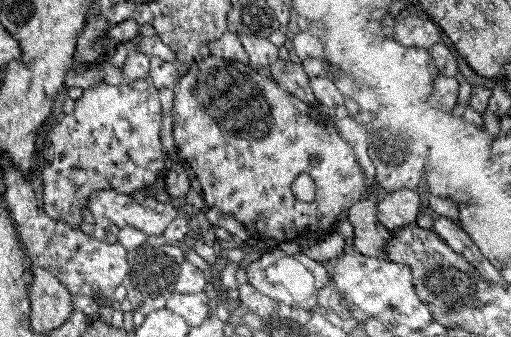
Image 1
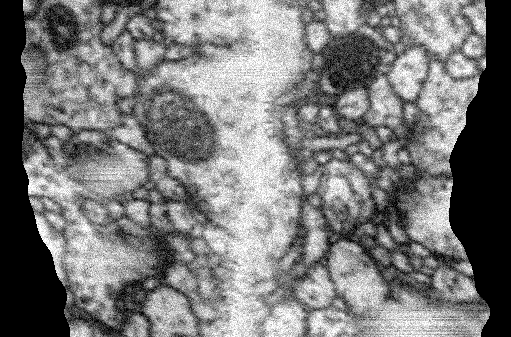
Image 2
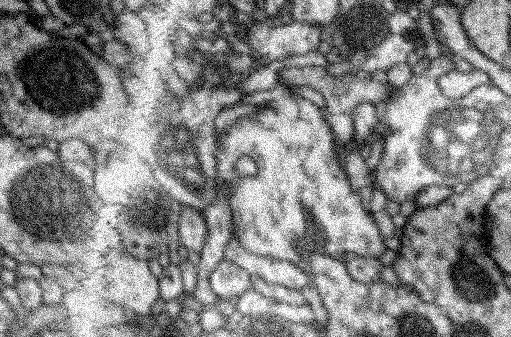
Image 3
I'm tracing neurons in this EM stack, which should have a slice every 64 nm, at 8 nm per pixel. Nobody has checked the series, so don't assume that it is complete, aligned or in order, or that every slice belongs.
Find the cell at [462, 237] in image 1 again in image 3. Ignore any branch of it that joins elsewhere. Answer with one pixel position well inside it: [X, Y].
[72, 148]

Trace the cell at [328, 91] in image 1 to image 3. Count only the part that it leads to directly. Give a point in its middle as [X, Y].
[225, 280]

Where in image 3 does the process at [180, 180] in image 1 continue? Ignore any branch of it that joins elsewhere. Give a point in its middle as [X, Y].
[364, 121]

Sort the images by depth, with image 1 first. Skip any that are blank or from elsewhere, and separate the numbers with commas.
1, 2, 3

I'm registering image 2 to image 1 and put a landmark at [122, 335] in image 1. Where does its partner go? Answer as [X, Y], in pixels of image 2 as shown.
[413, 26]

